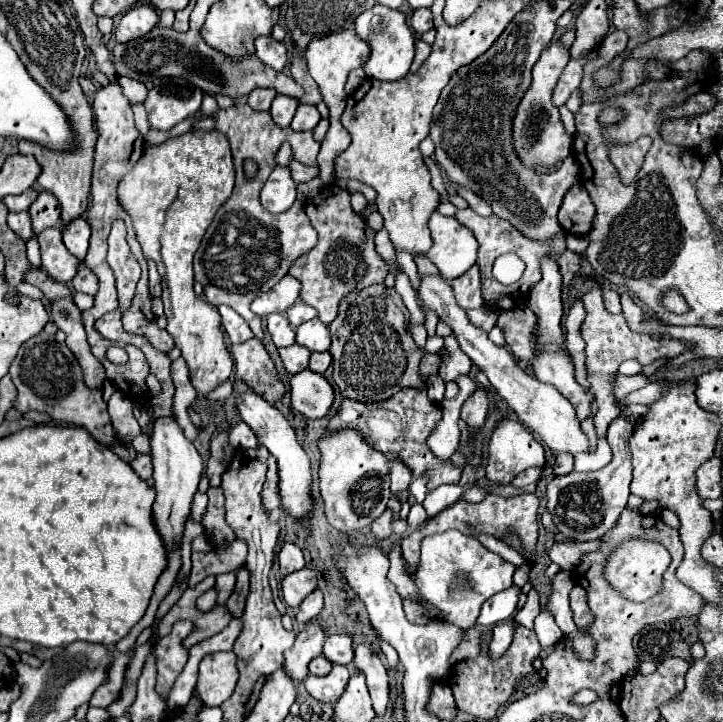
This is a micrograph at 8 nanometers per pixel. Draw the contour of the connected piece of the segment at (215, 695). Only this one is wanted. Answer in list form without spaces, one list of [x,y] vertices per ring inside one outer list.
[[[216,652],[208,654],[200,662],[196,694],[206,706],[220,706],[230,698],[238,682],[236,656],[234,652]]]

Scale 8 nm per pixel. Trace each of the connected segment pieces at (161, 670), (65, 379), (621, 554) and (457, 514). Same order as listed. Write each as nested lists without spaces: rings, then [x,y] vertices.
[[[178,620],[172,626],[172,632],[156,642],[154,656],[156,656],[156,694],[166,700],[172,684],[180,676],[188,660],[188,648],[184,640],[196,630],[194,622]]]
[[[44,332],[26,340],[18,356],[14,358],[10,366],[10,378],[18,388],[18,398],[14,402],[14,408],[20,412],[46,412],[58,422],[68,422],[86,428],[100,444],[108,446],[116,434],[110,424],[110,416],[106,410],[106,402],[102,400],[100,392],[90,392],[82,384],[82,370],[70,352],[66,344],[58,344],[52,336],[46,336]]]
[[[628,538],[620,542],[612,554],[608,556],[604,576],[610,582],[610,586],[620,592],[626,600],[632,602],[644,602],[650,596],[654,596],[660,588],[662,574],[671,562],[671,555],[662,544],[652,542],[652,540],[640,540],[640,538]]]
[[[524,492],[524,494],[512,496],[512,498],[486,496],[478,504],[468,504],[464,500],[458,500],[456,504],[448,506],[446,510],[442,510],[440,514],[430,518],[424,528],[410,530],[408,534],[402,536],[400,544],[402,544],[402,556],[408,564],[408,574],[412,578],[416,576],[416,570],[420,564],[420,542],[422,542],[422,538],[426,538],[430,534],[446,532],[446,530],[460,530],[462,534],[466,534],[470,538],[476,538],[476,534],[488,534],[488,536],[494,536],[498,540],[504,540],[510,534],[518,534],[524,552],[534,554],[536,552],[536,538],[538,538],[538,496],[534,492]]]

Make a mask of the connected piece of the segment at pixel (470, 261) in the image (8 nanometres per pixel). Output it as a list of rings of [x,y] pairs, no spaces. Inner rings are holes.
[[[434,212],[430,216],[430,232],[434,244],[428,250],[428,258],[446,280],[460,278],[476,264],[478,242],[466,226]]]

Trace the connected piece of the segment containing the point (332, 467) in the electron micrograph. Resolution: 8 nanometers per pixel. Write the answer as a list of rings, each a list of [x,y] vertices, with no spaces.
[[[358,428],[328,432],[318,440],[320,450],[320,496],[328,522],[340,532],[356,532],[370,526],[390,500],[390,462],[372,448]]]

